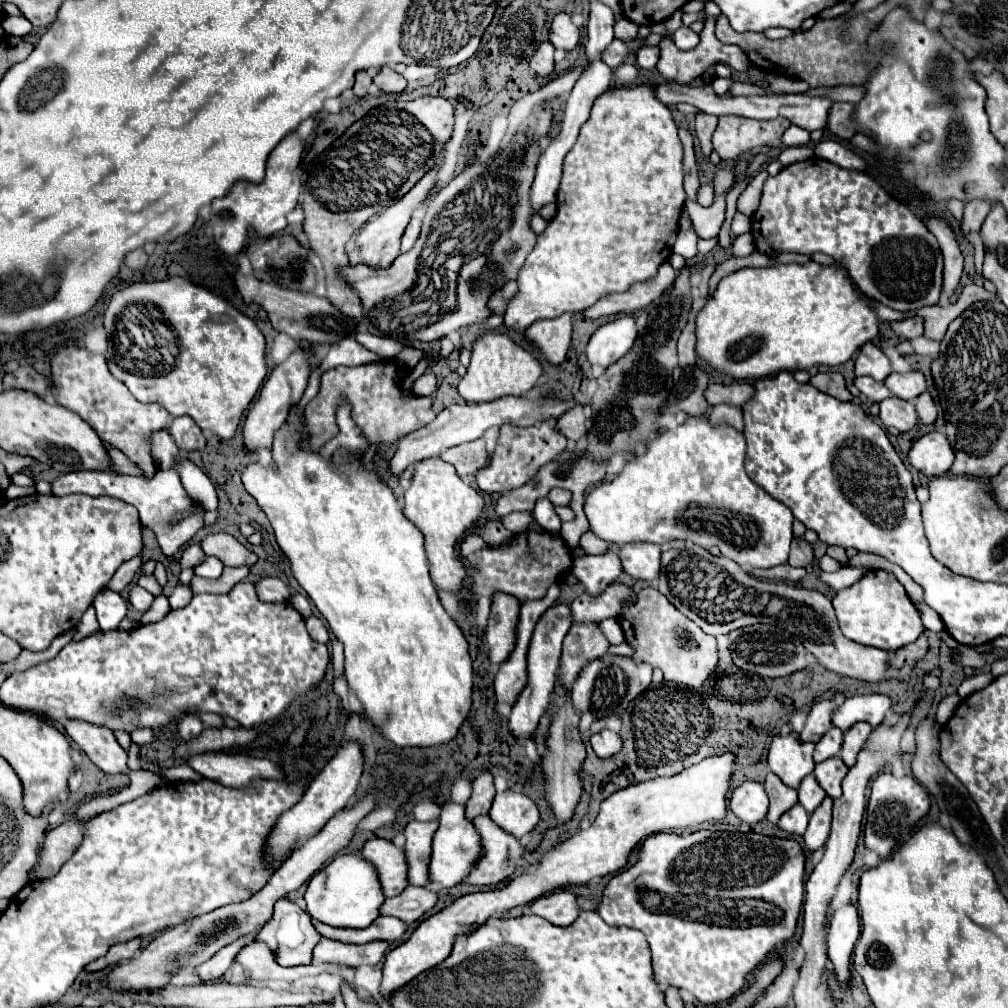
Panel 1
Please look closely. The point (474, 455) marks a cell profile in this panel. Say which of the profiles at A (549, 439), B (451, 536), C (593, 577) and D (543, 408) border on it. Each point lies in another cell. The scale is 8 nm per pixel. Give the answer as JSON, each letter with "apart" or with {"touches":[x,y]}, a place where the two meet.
{"A":{"touches":[485,465]},"B":{"touches":[452,465]},"C":"apart","D":{"touches":[459,444]}}

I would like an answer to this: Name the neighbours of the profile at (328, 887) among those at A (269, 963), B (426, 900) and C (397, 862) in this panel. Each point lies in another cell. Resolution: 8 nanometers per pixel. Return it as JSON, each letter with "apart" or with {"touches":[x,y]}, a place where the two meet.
{"A":"apart","B":{"touches":[380,906]},"C":{"touches":[377,873]}}

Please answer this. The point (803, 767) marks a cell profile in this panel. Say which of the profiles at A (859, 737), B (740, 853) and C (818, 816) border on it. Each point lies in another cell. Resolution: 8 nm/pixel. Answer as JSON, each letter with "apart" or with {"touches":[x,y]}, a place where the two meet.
{"A":"apart","B":"apart","C":"apart"}

